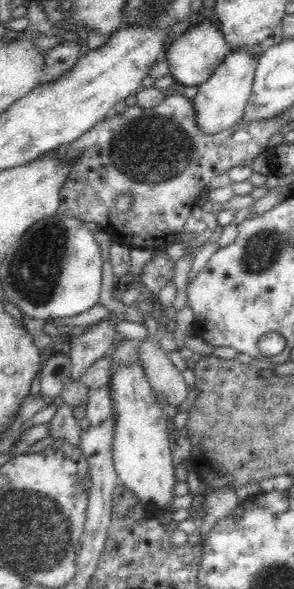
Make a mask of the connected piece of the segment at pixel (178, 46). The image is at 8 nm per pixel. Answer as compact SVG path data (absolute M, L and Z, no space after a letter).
M204 21L182 32L168 46L168 51L165 53L170 76L184 86L196 86L204 82L206 78L210 78L210 74L216 70L216 66L226 58L229 52L230 48L218 24Z

